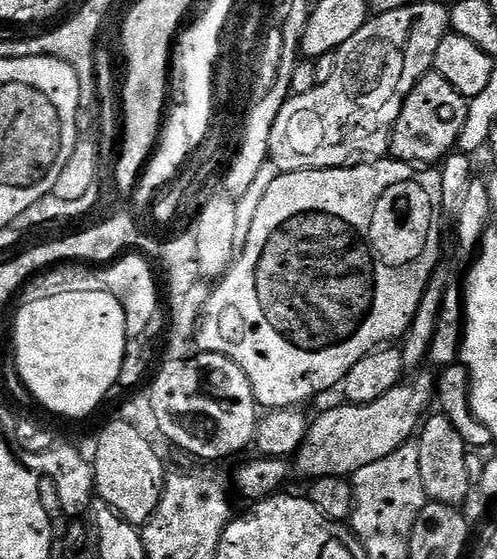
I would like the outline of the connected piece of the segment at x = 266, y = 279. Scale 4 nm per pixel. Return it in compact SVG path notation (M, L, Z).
M373 159L368 163L353 163L339 169L281 173L267 188L267 193L259 204L246 245L236 254L224 277L212 286L212 293L200 313L199 328L195 333L195 344L198 345L196 348L203 353L222 353L224 357L232 359L247 375L257 404L265 411L301 407L304 406L304 401L309 401L328 389L336 390L347 371L351 371L351 367L355 367L359 359L382 348L386 343L400 342L411 327L413 316L423 299L424 289L442 260L442 201L440 168L418 167L408 161Z

